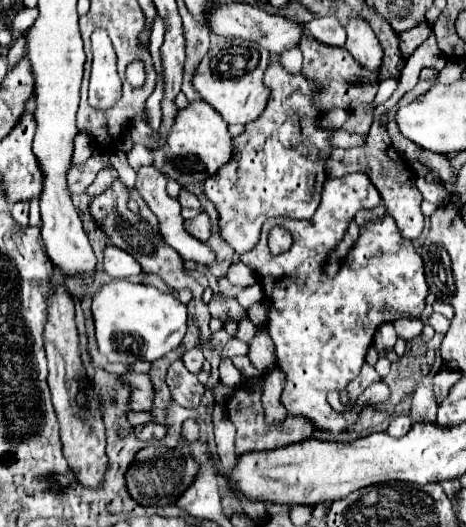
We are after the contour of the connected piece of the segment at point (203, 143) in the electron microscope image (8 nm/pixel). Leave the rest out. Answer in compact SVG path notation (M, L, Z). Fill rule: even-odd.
M192 101L186 109L180 109L176 123L172 125L172 131L164 143L158 141L158 135L152 133L144 121L132 123L129 137L134 143L148 143L150 135L154 135L154 167L184 187L198 183L202 173L206 177L214 175L222 165L228 165L234 159L234 143L228 131L228 123L220 113L214 113L214 109L206 105L206 101Z

